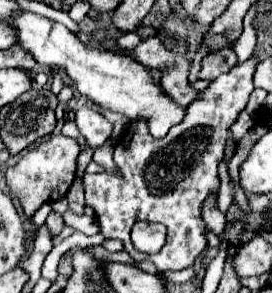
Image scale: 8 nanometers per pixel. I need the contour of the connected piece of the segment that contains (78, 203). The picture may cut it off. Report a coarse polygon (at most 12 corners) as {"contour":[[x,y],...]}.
{"contour":[[74,178],[68,192],[70,210],[84,212],[84,180]]}

